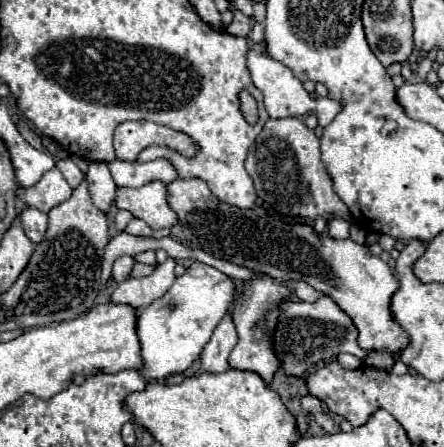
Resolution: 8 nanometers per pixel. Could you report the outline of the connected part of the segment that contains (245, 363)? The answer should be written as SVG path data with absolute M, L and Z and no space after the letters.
M258 276L252 282L244 284L240 300L234 302L234 326L238 332L238 344L230 354L230 366L236 370L250 370L262 376L262 380L268 384L272 382L274 372L278 370L276 356L272 352L272 330L278 322L278 304L284 302L290 290L278 282L274 282L268 276Z

